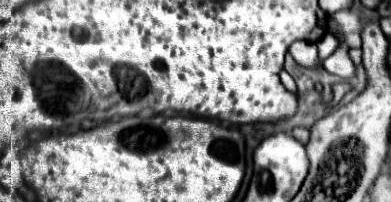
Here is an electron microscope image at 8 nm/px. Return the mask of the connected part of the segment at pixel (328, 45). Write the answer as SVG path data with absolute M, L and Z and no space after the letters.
M326 33L326 35L316 43L316 47L318 47L318 57L320 57L320 59L326 59L328 55L332 55L332 53L336 51L338 43L336 43L336 39L334 39L332 33Z

